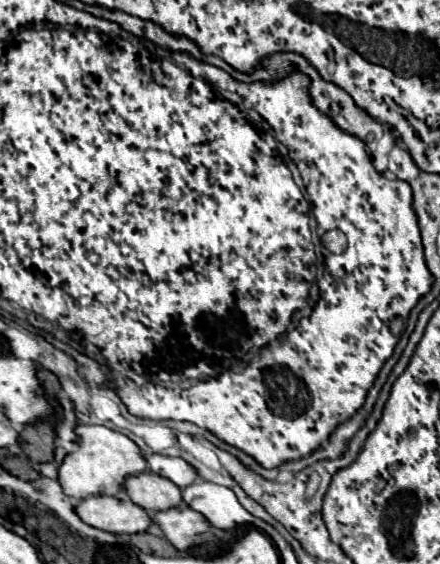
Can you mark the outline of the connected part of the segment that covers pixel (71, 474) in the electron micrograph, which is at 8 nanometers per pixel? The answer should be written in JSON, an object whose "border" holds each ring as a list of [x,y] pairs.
{"border":[[[75,425],[77,435],[77,451],[67,453],[63,463],[59,465],[57,481],[61,483],[61,489],[65,495],[81,501],[89,495],[101,493],[101,495],[121,495],[121,483],[127,475],[137,475],[145,471],[147,463],[139,453],[139,447],[125,437],[123,433],[117,433],[113,429],[107,429],[103,425]]]}

